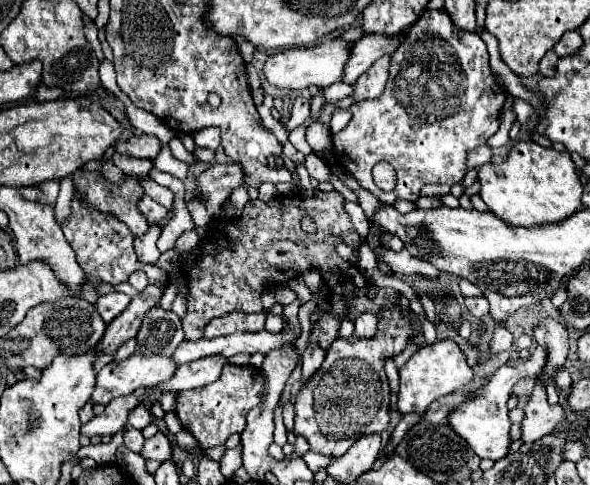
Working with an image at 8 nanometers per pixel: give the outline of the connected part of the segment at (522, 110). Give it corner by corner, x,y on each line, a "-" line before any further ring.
514,98
514,102
512,102
512,110
516,112
520,124
530,122
530,118
532,118
532,114
534,114
534,112
532,112
532,106
530,106
528,102
522,102
520,98

